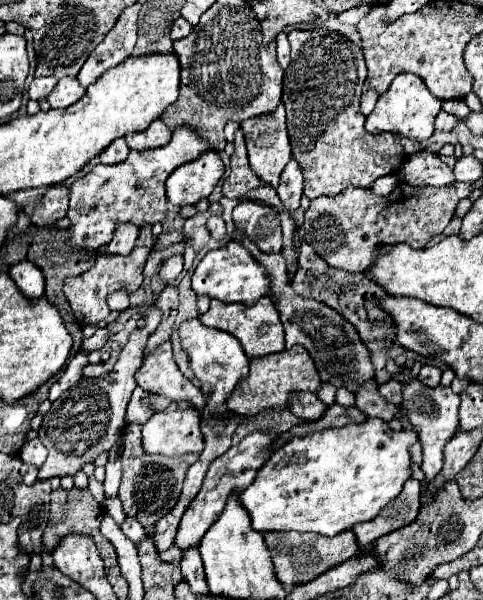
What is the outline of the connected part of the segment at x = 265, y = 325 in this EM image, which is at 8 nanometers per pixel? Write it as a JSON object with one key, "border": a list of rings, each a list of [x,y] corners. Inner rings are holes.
{"border":[[[261,296],[251,306],[247,306],[243,302],[227,304],[221,300],[211,300],[209,310],[205,314],[201,314],[199,320],[209,328],[217,328],[217,330],[225,330],[225,332],[233,334],[241,342],[241,346],[249,358],[259,358],[259,356],[267,356],[267,354],[275,354],[275,352],[285,350],[283,324],[281,324],[279,312],[275,310],[269,296]]]}

